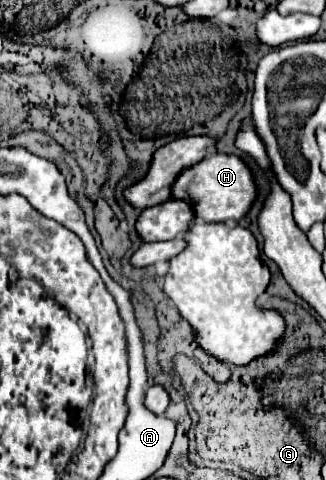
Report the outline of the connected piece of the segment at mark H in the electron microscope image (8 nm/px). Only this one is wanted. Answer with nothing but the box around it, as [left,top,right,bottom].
[173,154,257,222]

